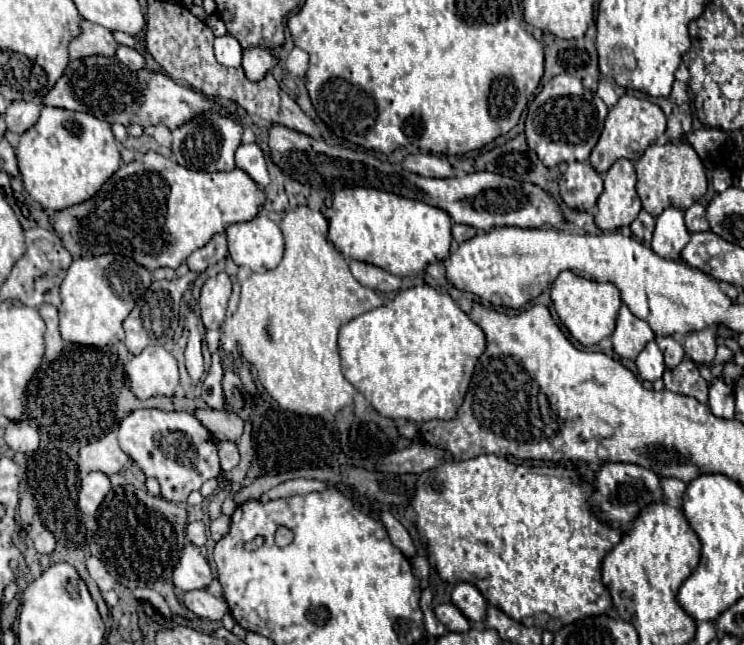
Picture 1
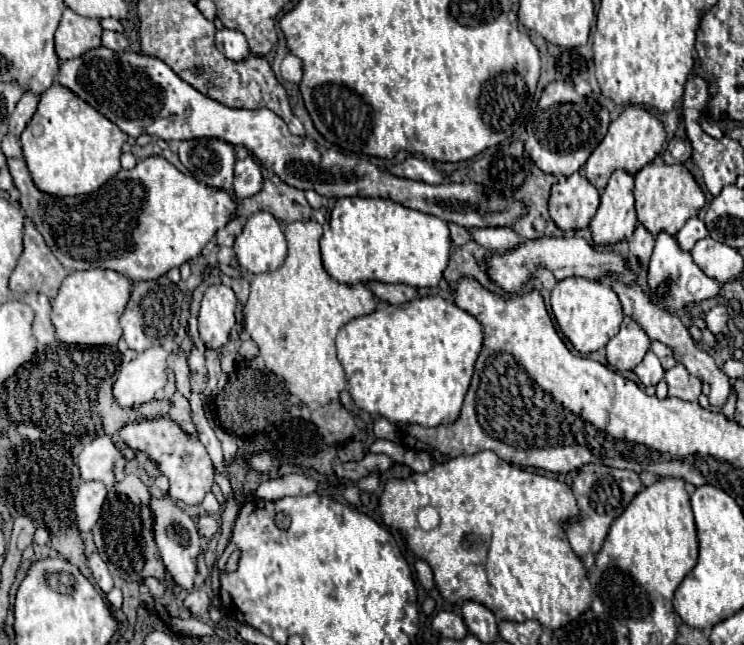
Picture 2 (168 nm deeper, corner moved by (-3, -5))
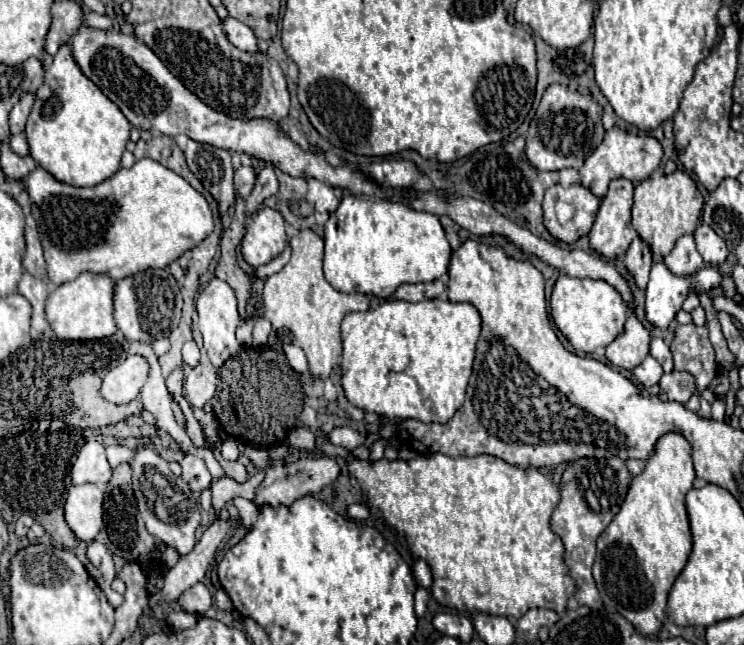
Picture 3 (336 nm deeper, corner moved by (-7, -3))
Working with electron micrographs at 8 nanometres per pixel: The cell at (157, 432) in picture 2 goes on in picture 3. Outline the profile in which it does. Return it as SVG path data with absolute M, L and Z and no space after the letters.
M186 454L182 460L180 460L180 466L182 466L182 480L190 486L192 492L202 492L206 488L210 488L210 482L212 482L212 476L206 468L206 462L198 456L192 456L192 454Z

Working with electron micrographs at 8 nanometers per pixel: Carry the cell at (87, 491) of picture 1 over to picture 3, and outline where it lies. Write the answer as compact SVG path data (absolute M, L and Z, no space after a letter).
M96 484L72 486L66 496L66 522L82 542L92 542L104 526L104 492Z

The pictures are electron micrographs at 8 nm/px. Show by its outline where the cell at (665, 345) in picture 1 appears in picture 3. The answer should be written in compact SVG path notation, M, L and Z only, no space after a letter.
M652 338L652 342L650 342L650 354L662 364L664 372L672 372L672 352L664 344L662 338Z

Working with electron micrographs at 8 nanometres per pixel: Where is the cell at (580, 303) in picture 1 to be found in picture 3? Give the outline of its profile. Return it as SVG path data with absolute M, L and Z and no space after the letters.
M560 274L560 278L556 280L550 296L550 306L558 330L566 336L574 350L586 354L594 352L600 346L608 346L624 330L628 312L628 306L624 304L622 296L604 280L582 280L566 274Z

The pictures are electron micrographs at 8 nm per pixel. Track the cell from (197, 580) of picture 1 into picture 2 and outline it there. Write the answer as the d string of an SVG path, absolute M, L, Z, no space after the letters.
M150 496L148 506L154 514L154 526L152 526L154 528L154 540L156 540L156 546L158 546L158 552L160 552L160 558L162 558L166 570L172 572L174 582L178 586L182 586L184 590L192 590L194 588L194 576L196 576L196 558L202 550L194 520L190 518L190 514L186 510L176 506L176 502L170 496L162 496L162 498Z

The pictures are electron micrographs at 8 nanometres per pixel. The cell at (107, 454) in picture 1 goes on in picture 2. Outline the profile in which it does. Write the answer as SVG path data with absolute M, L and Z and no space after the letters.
M98 436L88 442L78 456L78 470L82 480L100 480L108 490L116 484L114 480L114 460L120 454L110 436Z

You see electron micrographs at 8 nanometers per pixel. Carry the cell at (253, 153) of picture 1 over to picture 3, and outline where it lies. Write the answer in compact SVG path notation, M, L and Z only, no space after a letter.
M240 166L234 174L234 188L236 188L236 194L242 196L242 198L248 198L252 188L254 188L254 182L256 182L256 170L252 166Z

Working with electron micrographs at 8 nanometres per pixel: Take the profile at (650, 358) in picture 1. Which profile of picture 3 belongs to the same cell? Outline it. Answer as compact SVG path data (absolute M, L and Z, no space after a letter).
M646 356L644 362L634 368L636 380L638 380L642 386L646 386L646 388L658 384L660 378L662 378L662 374L664 374L664 370L662 370L660 362L658 362L654 356Z

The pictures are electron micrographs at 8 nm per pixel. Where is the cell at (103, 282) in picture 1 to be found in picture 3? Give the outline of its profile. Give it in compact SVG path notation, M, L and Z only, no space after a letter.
M82 272L76 280L56 286L46 300L46 318L60 340L98 340L116 334L112 312L114 280L108 274Z

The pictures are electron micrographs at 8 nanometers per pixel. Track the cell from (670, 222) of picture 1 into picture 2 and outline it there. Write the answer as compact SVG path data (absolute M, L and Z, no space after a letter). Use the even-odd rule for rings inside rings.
M666 232L656 236L656 246L654 246L654 252L652 252L652 258L650 258L650 268L648 268L648 286L646 286L646 294L648 294L652 304L656 304L658 308L662 308L666 312L682 310L688 304L702 302L702 300L718 296L720 288L722 288L722 284L718 280L706 276L694 264L690 252L682 252L678 248L678 242L676 242L674 236L668 236ZM666 280L672 280L672 282L666 282ZM662 286L666 286L666 292L658 294L658 290Z

